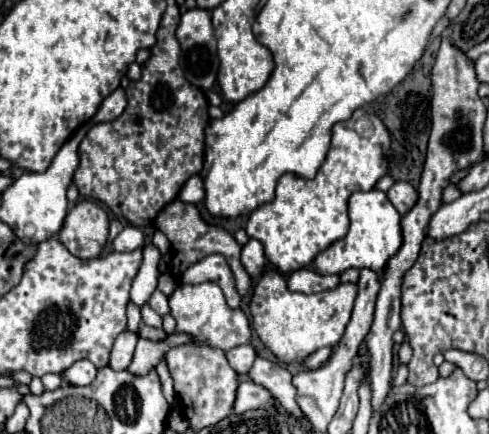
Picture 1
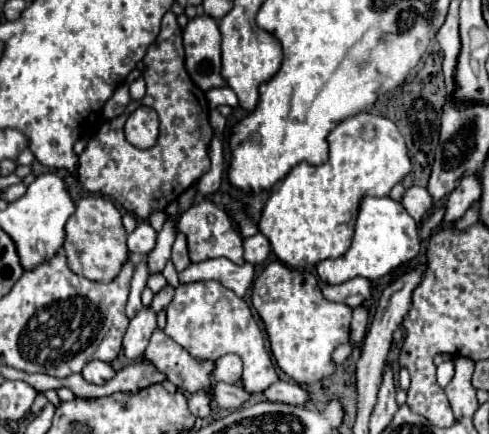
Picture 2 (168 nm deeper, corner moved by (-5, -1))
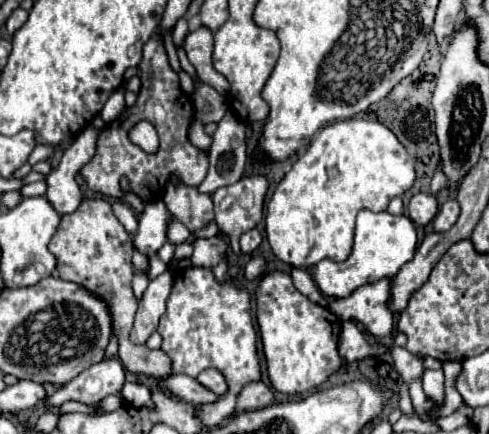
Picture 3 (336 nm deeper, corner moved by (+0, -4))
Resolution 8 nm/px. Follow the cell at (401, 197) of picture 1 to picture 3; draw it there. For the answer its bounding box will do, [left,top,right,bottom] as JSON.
[408,192,438,226]

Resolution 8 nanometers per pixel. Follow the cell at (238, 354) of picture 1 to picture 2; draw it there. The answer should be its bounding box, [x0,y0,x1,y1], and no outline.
[211,355,243,385]

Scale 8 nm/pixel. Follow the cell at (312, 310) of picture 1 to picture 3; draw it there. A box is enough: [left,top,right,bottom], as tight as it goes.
[256,270,342,394]

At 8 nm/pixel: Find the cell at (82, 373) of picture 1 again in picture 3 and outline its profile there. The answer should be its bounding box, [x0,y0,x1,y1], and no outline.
[44,358,124,406]

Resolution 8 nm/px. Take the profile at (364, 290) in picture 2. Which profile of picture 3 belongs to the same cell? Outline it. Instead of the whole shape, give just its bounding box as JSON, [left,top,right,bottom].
[330,278,394,336]

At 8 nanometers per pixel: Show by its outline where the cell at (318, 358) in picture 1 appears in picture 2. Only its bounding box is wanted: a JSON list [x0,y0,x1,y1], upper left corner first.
[333,343,353,365]

